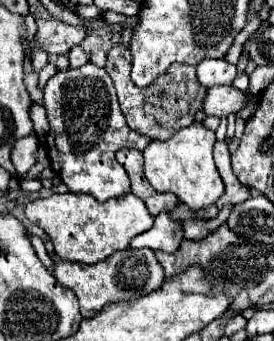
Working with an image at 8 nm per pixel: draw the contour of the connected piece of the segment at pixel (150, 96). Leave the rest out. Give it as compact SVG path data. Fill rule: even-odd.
M113 45L113 49L107 53L105 69L115 83L119 105L121 105L121 111L123 111L129 127L137 133L147 135L149 139L165 141L165 139L173 137L173 133L191 125L193 115L201 109L201 101L205 97L205 87L197 83L195 67L191 67L191 65L181 65L181 63L171 65L167 69L167 73L161 74L149 87L141 89L141 87L133 85L133 81L129 79L131 51L125 45Z

